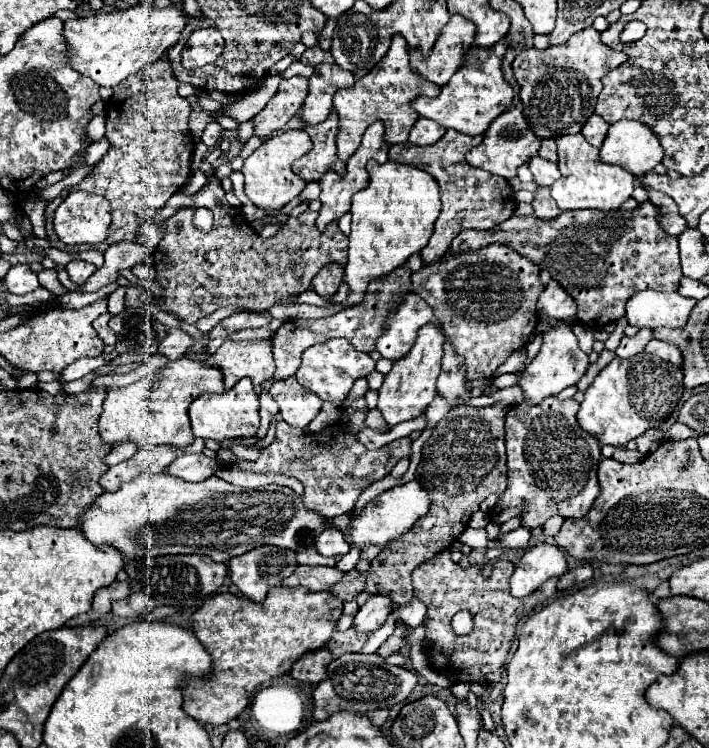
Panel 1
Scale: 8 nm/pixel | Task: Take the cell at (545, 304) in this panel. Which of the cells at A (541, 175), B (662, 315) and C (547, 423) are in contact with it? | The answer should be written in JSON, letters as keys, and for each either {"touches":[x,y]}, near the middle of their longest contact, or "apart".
{"A":"apart","B":"apart","C":"apart"}

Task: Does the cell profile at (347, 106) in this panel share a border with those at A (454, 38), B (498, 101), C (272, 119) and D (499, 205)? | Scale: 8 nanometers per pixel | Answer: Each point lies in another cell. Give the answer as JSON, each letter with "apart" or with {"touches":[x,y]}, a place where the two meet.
{"A":{"touches":[420,73]},"B":{"touches":[421,96]},"C":"apart","D":{"touches":[398,143]}}

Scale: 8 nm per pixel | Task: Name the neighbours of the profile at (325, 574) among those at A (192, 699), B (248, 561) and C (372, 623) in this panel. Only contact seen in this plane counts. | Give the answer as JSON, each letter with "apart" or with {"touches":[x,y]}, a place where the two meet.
{"A":{"touches":[305,587]},"B":{"touches":[289,576]},"C":"apart"}

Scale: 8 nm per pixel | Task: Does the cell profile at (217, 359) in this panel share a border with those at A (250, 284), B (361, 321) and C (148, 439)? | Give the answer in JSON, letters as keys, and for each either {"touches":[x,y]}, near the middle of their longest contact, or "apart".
{"A":"apart","B":{"touches":[273,360]},"C":{"touches":[220,372]}}

